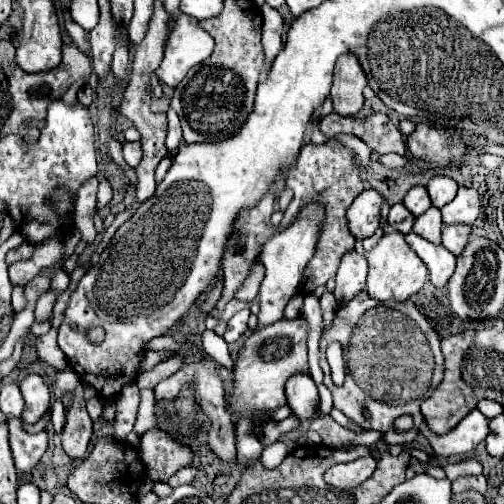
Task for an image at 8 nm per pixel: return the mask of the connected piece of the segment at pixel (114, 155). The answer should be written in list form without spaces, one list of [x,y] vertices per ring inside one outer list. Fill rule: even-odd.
[[[114,138],[108,142],[108,156],[110,156],[118,166],[124,166],[124,168],[126,168],[124,158],[122,158],[122,144],[120,144],[120,142],[116,142]]]

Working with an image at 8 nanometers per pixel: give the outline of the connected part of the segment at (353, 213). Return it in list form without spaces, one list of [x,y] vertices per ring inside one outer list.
[[[364,190],[348,208],[348,228],[358,238],[370,238],[380,224],[380,204],[382,196],[376,190]]]

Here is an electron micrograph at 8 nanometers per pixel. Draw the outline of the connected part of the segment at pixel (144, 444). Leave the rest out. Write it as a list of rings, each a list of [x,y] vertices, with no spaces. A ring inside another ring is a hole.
[[[148,430],[140,442],[142,464],[152,480],[168,482],[172,474],[192,464],[192,450],[164,430]]]

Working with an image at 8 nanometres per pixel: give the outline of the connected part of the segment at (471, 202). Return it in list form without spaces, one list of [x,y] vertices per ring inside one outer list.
[[[458,188],[454,200],[442,208],[444,224],[474,224],[480,214],[480,196],[474,188]]]

